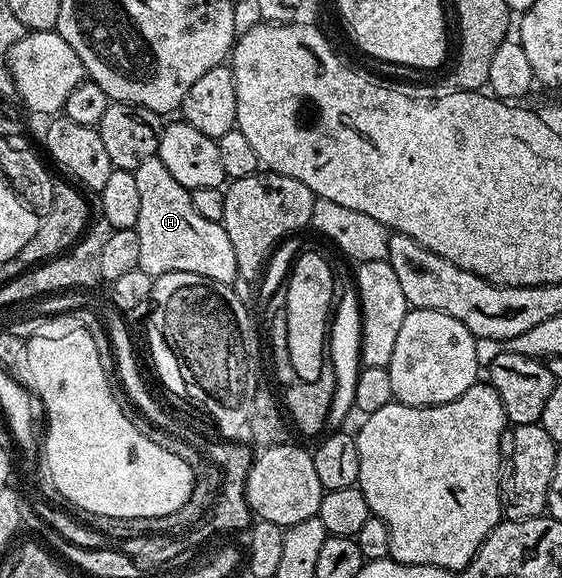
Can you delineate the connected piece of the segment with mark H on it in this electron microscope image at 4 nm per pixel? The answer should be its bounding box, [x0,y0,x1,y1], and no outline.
[132,156,239,286]

